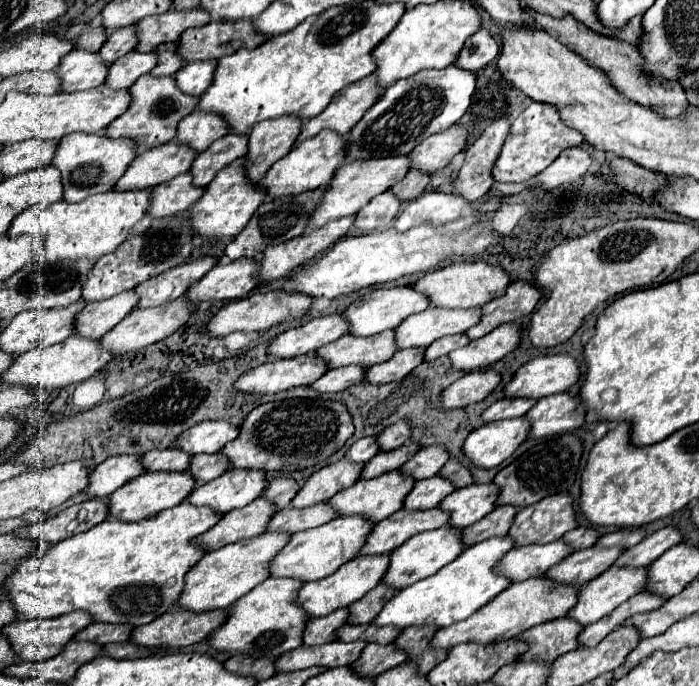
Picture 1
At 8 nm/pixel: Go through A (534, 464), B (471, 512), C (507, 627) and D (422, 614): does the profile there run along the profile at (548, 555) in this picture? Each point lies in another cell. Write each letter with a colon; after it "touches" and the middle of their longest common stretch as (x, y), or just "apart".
A: apart
B: apart
C: touches (526, 578)
D: touches (496, 564)

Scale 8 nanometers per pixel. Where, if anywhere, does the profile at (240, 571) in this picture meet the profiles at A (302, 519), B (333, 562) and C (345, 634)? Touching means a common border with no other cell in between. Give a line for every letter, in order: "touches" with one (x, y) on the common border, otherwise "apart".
A: touches (279, 531)
B: touches (275, 555)
C: apart

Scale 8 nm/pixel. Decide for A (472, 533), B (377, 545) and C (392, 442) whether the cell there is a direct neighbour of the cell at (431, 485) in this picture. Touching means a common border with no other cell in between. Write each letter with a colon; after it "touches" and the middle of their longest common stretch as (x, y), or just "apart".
A: apart
B: touches (419, 510)
C: apart

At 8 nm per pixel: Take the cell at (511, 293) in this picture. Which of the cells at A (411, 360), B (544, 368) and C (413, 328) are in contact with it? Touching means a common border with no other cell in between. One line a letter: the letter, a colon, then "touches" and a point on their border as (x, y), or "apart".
A: apart
B: apart
C: touches (478, 322)

